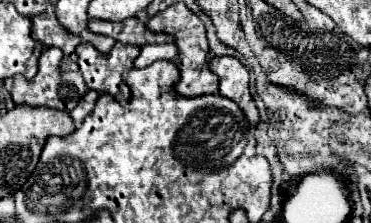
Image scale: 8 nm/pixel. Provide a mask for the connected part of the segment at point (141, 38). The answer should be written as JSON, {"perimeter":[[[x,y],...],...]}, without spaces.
{"perimeter":[[[130,18],[130,20],[122,20],[118,24],[110,24],[106,20],[90,20],[88,28],[96,34],[106,34],[112,36],[116,42],[122,44],[136,44],[136,46],[144,46],[150,42],[172,42],[174,38],[168,34],[158,34],[158,32],[150,32],[146,28],[144,22],[140,22],[138,18]]]}

